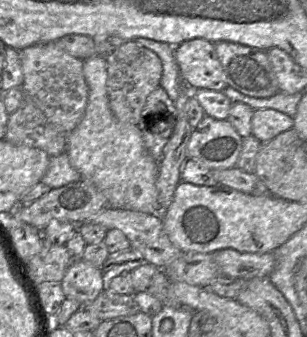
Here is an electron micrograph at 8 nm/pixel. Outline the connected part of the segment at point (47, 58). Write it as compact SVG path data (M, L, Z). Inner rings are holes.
M56 41L17 51L23 71L22 90L33 98L50 122L61 126L70 134L82 120L88 102L89 91L83 73L84 60L67 53Z

